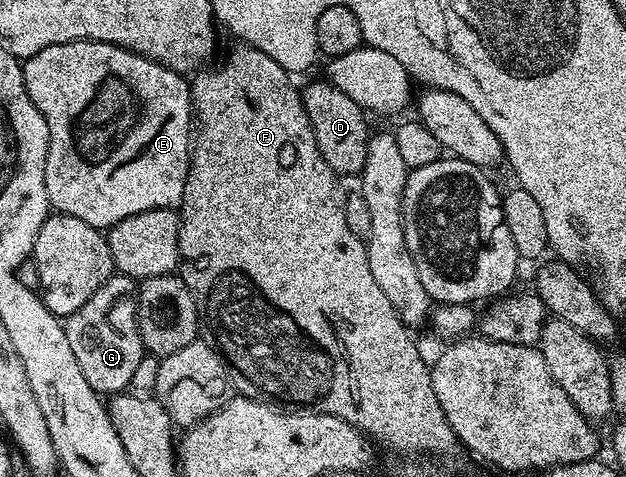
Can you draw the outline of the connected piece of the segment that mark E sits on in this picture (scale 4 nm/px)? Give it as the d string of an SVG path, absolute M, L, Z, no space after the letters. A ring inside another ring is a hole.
M78 40L45 46L22 61L25 90L47 119L49 146L45 166L47 203L64 217L106 230L145 210L178 209L183 203L185 178L191 165L193 109L188 77L128 48Z

